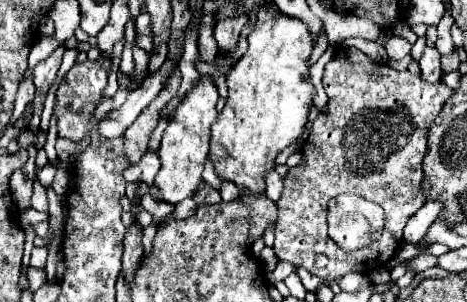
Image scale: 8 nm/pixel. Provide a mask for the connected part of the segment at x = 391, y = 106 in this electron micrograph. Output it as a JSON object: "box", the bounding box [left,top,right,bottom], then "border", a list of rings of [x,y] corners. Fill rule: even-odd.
{"box":[274,47,450,281],"border":[[[336,47],[334,57],[324,67],[322,77],[324,91],[328,95],[330,113],[318,113],[312,121],[312,131],[302,145],[302,155],[306,165],[294,167],[284,177],[284,191],[278,205],[276,221],[276,243],[274,253],[280,261],[288,261],[294,267],[304,267],[310,273],[322,277],[324,281],[340,281],[346,273],[366,273],[384,267],[398,251],[402,243],[402,229],[406,221],[418,211],[426,197],[422,195],[422,157],[426,155],[426,131],[430,121],[438,115],[446,99],[450,97],[450,87],[442,81],[432,85],[420,79],[420,75],[410,75],[410,71],[394,71],[388,65],[380,65],[366,57],[354,47]],[[338,193],[356,193],[364,199],[378,203],[386,213],[386,227],[378,241],[372,245],[346,253],[342,251],[326,231],[326,205]]]}

